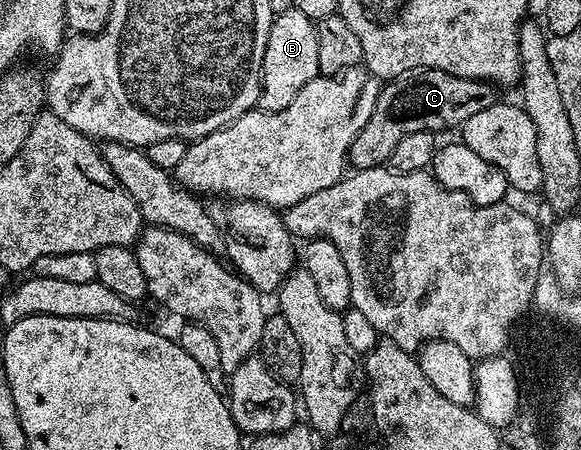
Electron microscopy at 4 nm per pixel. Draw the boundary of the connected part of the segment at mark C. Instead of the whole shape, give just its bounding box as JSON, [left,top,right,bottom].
[349,68,499,170]

